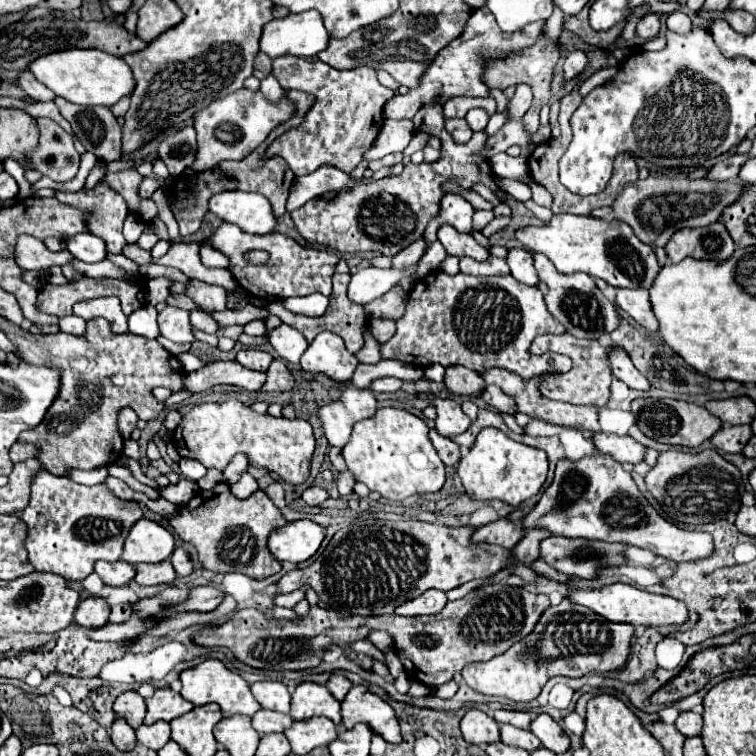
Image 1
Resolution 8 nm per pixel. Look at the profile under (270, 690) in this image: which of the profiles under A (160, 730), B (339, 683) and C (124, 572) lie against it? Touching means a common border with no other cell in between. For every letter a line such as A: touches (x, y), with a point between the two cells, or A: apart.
A: apart
B: apart
C: apart

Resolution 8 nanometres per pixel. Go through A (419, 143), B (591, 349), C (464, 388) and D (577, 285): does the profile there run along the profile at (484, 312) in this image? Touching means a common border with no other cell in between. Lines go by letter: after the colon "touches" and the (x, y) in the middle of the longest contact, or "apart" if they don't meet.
A: apart
B: touches (551, 351)
C: touches (463, 366)
D: touches (549, 311)

